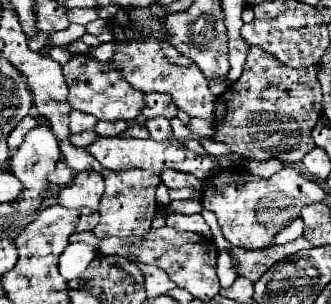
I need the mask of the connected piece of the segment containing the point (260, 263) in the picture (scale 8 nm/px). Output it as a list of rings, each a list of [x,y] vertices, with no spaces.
[[[298,238],[290,244],[284,246],[272,246],[272,248],[262,248],[262,250],[242,250],[238,246],[230,246],[228,254],[236,260],[238,266],[238,274],[256,282],[270,266],[274,266],[276,262],[288,258],[290,254],[296,254],[302,248],[310,248],[312,244],[306,242],[306,238]]]

